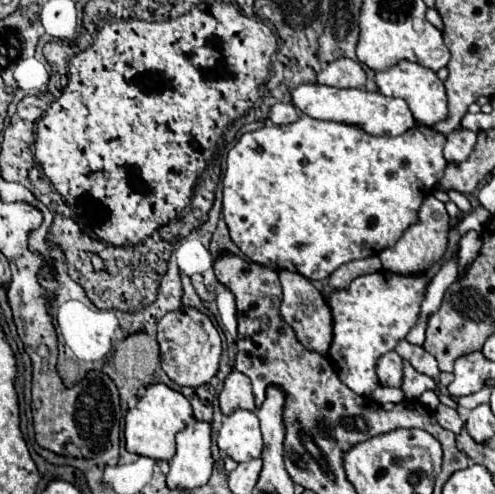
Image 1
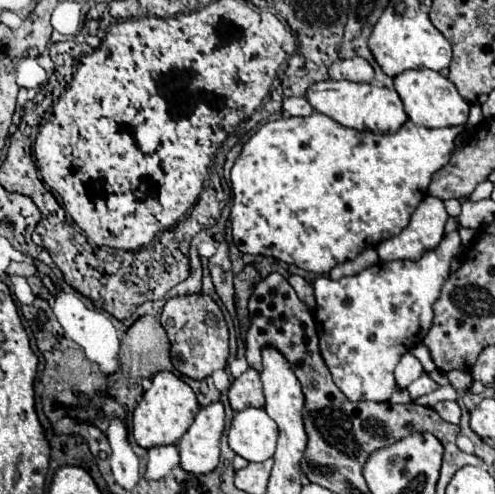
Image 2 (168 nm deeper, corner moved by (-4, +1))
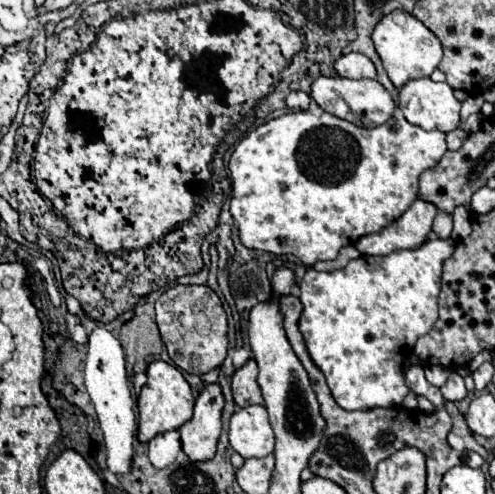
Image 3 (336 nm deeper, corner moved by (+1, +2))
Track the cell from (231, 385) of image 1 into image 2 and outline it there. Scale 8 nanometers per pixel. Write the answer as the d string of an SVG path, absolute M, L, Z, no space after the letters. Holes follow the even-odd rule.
M250 367L238 379L234 379L228 389L228 399L234 411L242 411L248 407L264 407L260 373Z

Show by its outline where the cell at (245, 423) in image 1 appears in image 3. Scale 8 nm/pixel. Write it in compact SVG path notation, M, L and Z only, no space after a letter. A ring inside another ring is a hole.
M263 406L239 408L229 424L231 448L247 458L263 458L273 452L275 436Z

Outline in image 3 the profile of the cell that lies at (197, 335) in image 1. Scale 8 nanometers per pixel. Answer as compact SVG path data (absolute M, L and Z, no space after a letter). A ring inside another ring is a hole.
M173 286L157 302L157 324L173 364L189 374L205 374L219 368L227 356L227 316L219 296L209 286Z

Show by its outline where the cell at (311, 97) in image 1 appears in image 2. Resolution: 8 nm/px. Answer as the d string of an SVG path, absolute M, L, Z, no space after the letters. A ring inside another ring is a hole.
M320 81L310 85L308 103L318 111L334 119L344 127L352 127L358 131L374 131L374 133L394 133L408 119L398 99L398 93L386 87L378 87L372 83L352 83L352 81Z

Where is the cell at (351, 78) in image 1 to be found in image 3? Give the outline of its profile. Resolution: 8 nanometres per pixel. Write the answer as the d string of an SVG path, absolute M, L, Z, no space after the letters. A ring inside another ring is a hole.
M343 54L335 60L333 68L343 78L375 78L375 66L363 54Z

